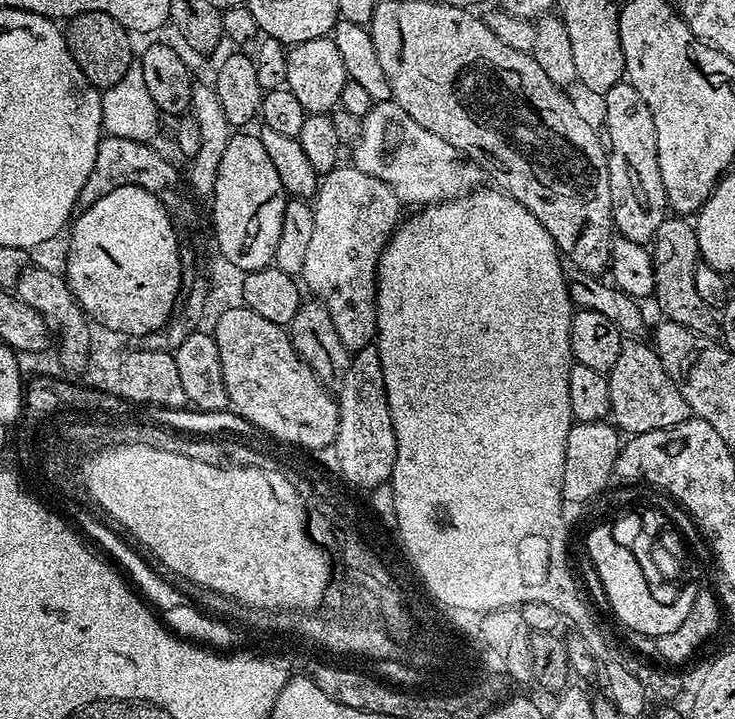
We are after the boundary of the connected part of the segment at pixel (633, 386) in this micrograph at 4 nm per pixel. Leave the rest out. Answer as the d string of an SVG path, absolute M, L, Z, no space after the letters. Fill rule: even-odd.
M640 338L625 339L618 362L606 373L610 386L610 420L621 433L639 434L673 428L689 419L686 398L678 394L678 386L670 382L670 374L662 366L655 348Z

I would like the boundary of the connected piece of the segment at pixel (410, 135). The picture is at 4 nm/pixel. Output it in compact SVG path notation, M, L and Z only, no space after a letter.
M392 100L373 103L360 126L362 134L351 149L351 163L358 170L386 182L401 205L440 204L443 200L467 196L485 183L486 177L476 163L450 146L450 142L438 138L438 134L430 134L430 130L418 126L418 122Z

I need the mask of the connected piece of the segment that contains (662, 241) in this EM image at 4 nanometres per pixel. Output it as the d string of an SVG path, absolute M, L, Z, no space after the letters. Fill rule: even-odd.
M680 214L669 215L652 235L650 251L654 266L654 301L660 307L659 315L670 322L678 322L678 326L686 326L686 330L719 337L717 313L706 302L702 302L694 287L694 270L701 263L701 258L693 221Z

